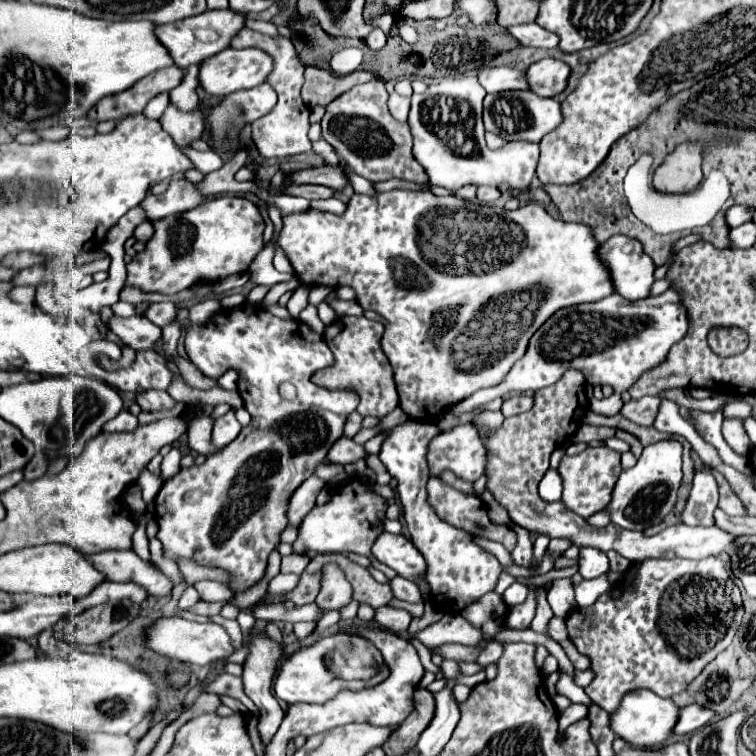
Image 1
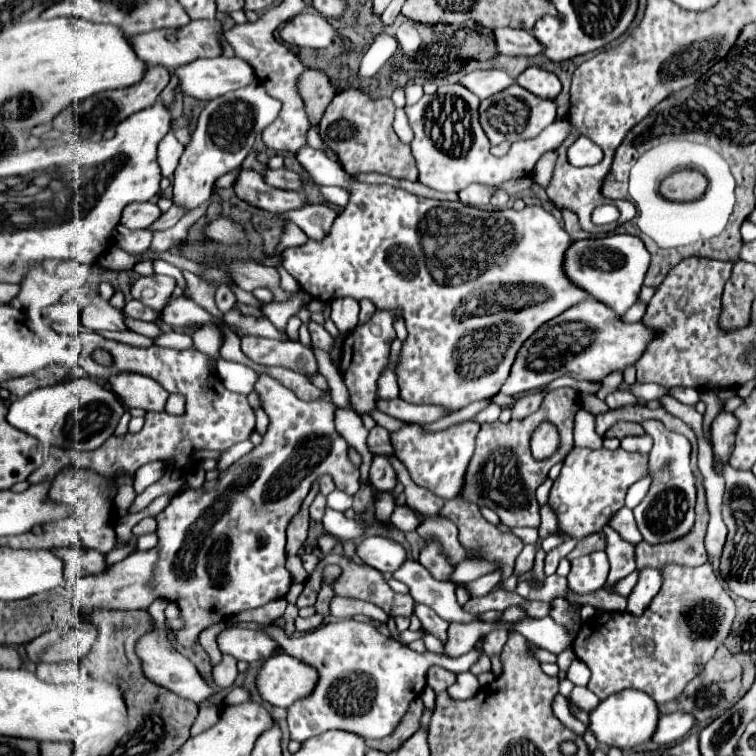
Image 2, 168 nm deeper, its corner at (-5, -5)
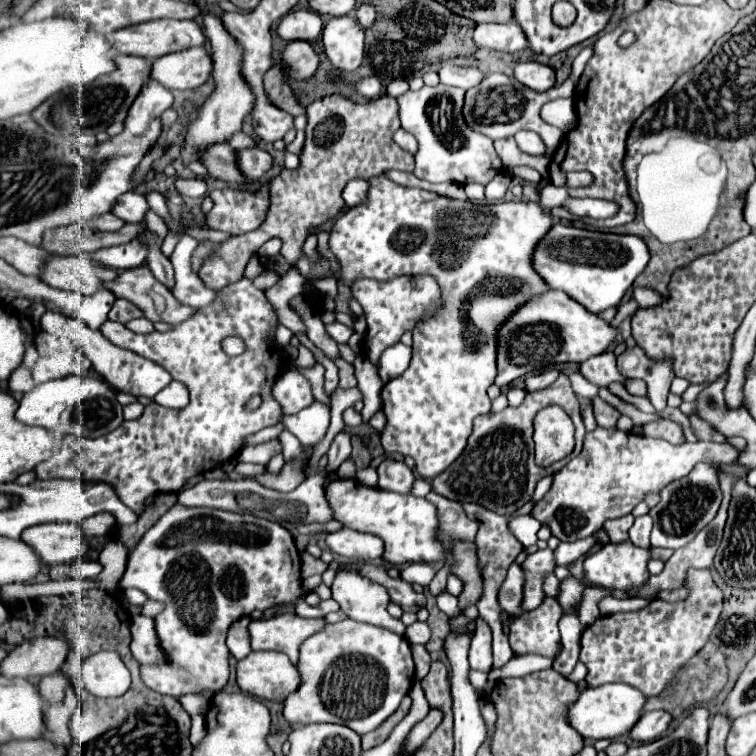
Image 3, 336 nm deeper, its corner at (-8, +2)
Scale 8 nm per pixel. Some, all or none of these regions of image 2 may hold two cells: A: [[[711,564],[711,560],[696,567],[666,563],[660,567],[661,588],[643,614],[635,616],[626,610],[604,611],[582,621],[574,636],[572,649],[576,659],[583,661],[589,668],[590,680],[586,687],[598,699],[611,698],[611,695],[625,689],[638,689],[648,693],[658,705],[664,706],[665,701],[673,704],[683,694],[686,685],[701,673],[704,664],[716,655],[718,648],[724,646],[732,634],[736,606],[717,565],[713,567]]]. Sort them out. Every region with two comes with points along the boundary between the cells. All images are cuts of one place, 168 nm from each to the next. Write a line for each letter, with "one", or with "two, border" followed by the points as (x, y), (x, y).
A: one

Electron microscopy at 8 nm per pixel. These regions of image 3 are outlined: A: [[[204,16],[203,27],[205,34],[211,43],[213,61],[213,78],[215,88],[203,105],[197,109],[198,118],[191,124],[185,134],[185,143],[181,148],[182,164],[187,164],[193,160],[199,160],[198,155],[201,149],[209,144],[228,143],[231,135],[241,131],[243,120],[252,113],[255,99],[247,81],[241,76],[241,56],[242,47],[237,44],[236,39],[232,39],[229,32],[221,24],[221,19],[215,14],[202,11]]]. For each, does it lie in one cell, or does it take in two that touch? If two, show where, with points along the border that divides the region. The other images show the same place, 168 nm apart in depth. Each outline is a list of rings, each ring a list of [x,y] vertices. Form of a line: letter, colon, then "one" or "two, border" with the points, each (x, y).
A: one

